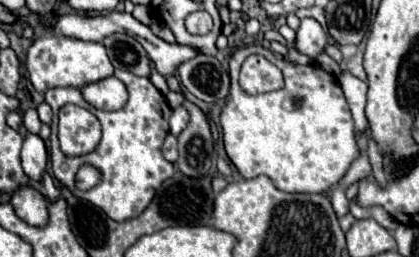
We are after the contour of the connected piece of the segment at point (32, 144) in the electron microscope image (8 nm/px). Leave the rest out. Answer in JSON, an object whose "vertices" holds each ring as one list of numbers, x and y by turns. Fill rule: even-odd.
{"vertices":[[35,134,25,136,23,150,21,150,21,162,23,162,25,174,31,180,35,180,35,182,43,180,43,174,47,168,47,148,39,136,35,136]]}

